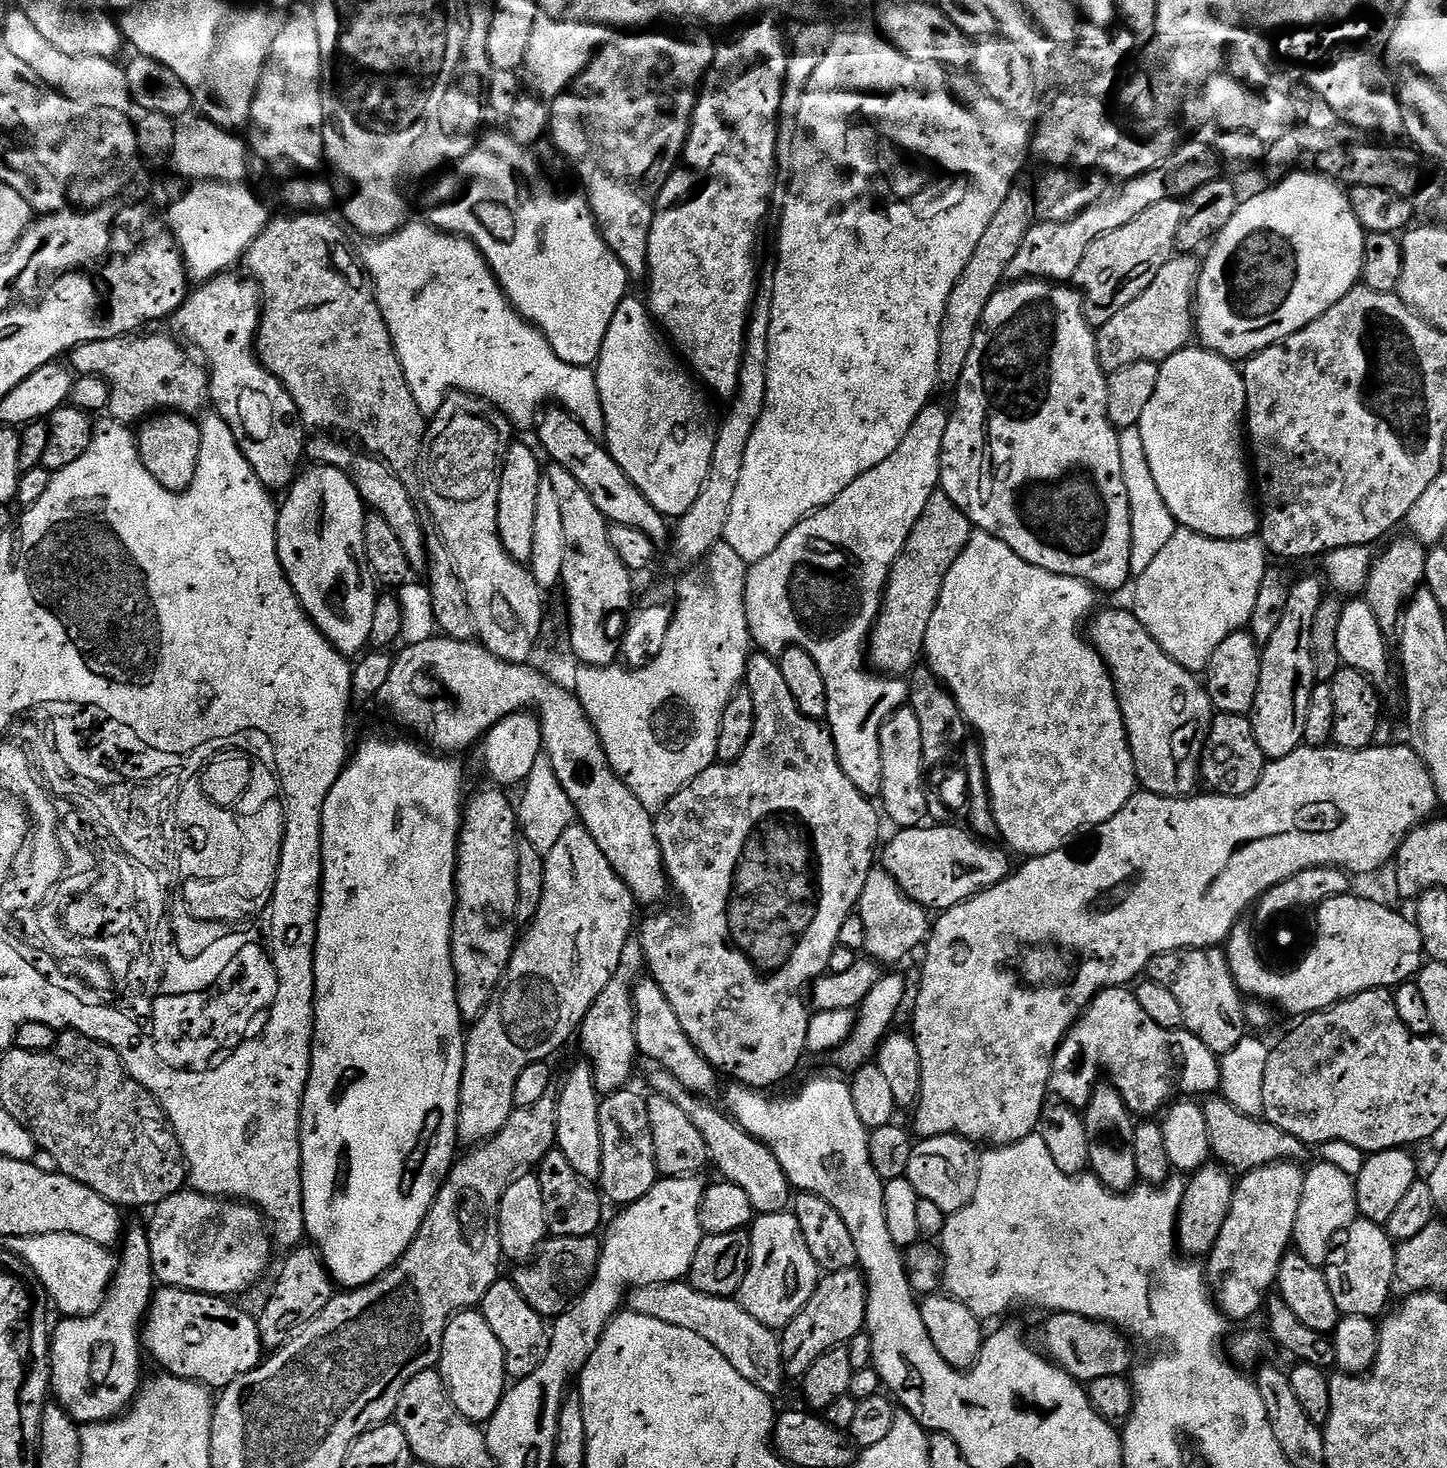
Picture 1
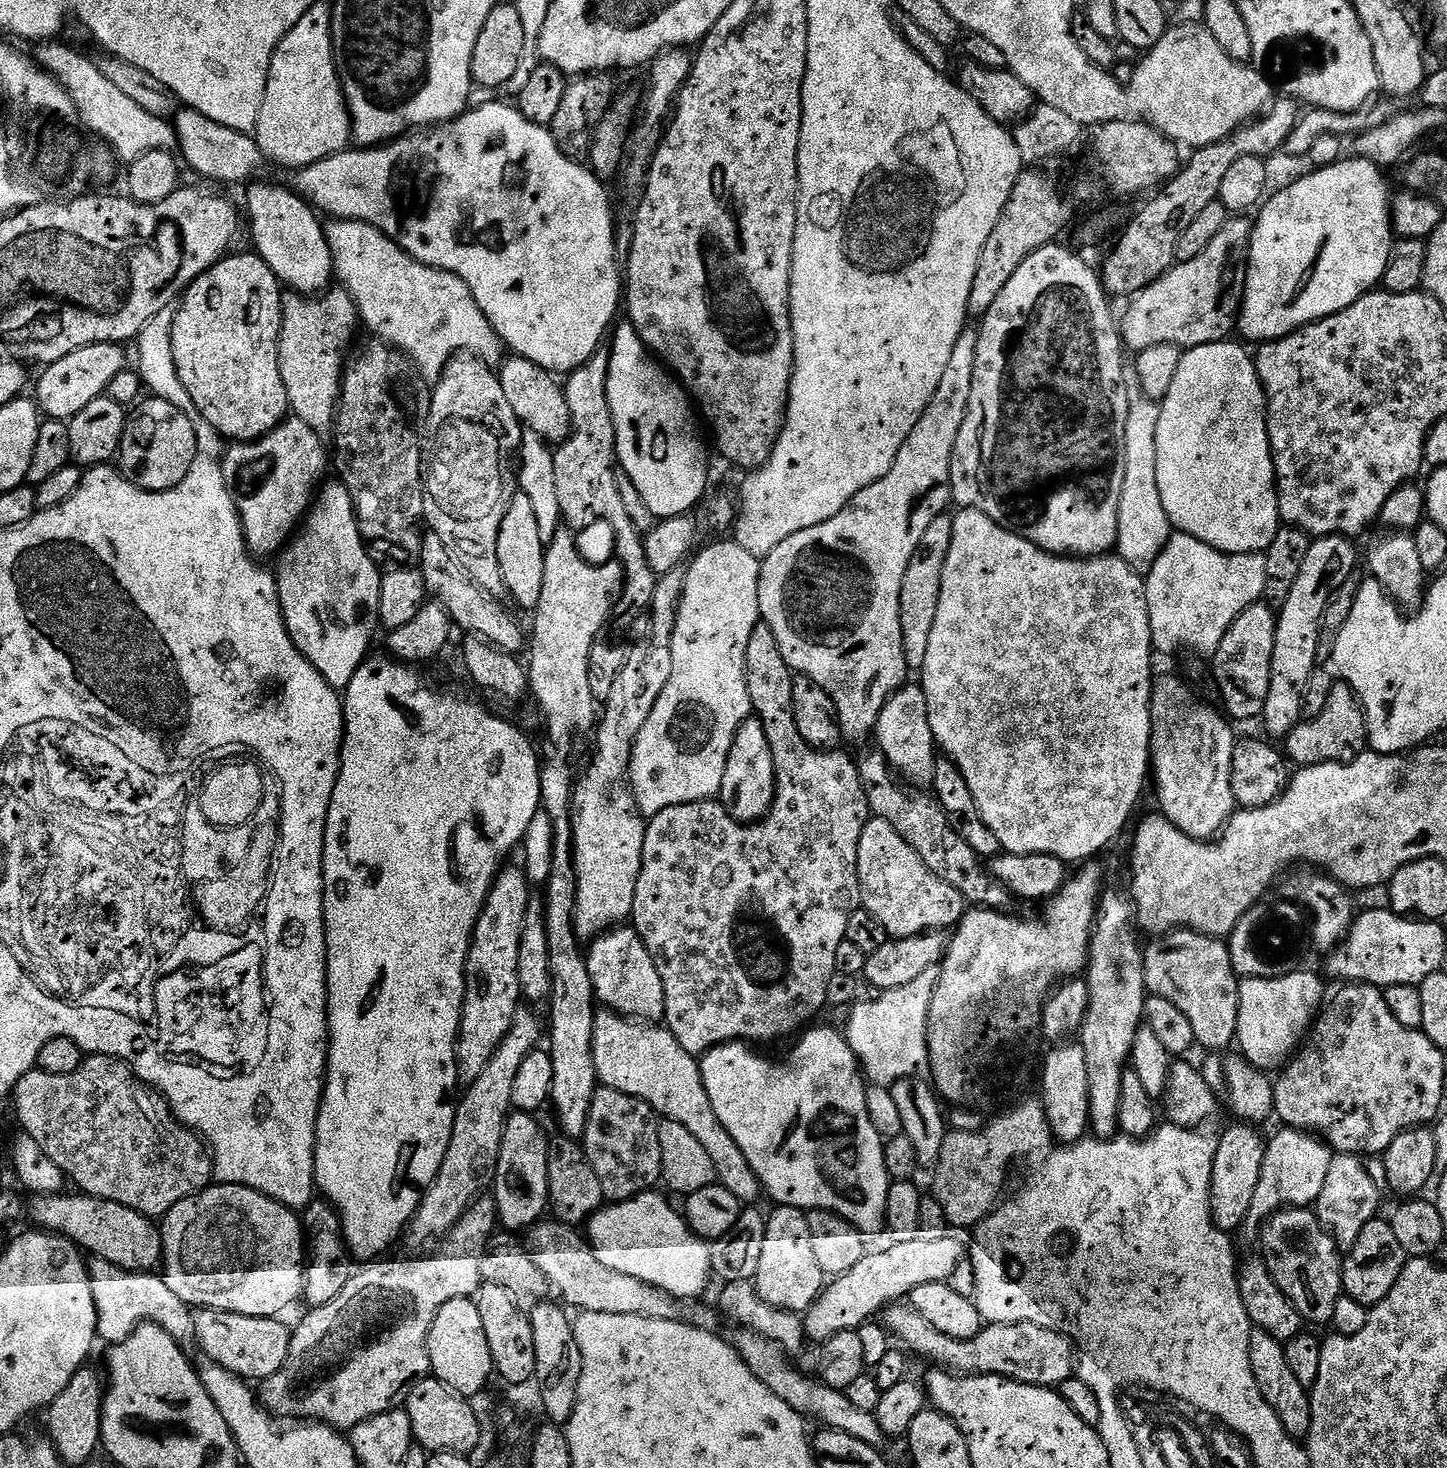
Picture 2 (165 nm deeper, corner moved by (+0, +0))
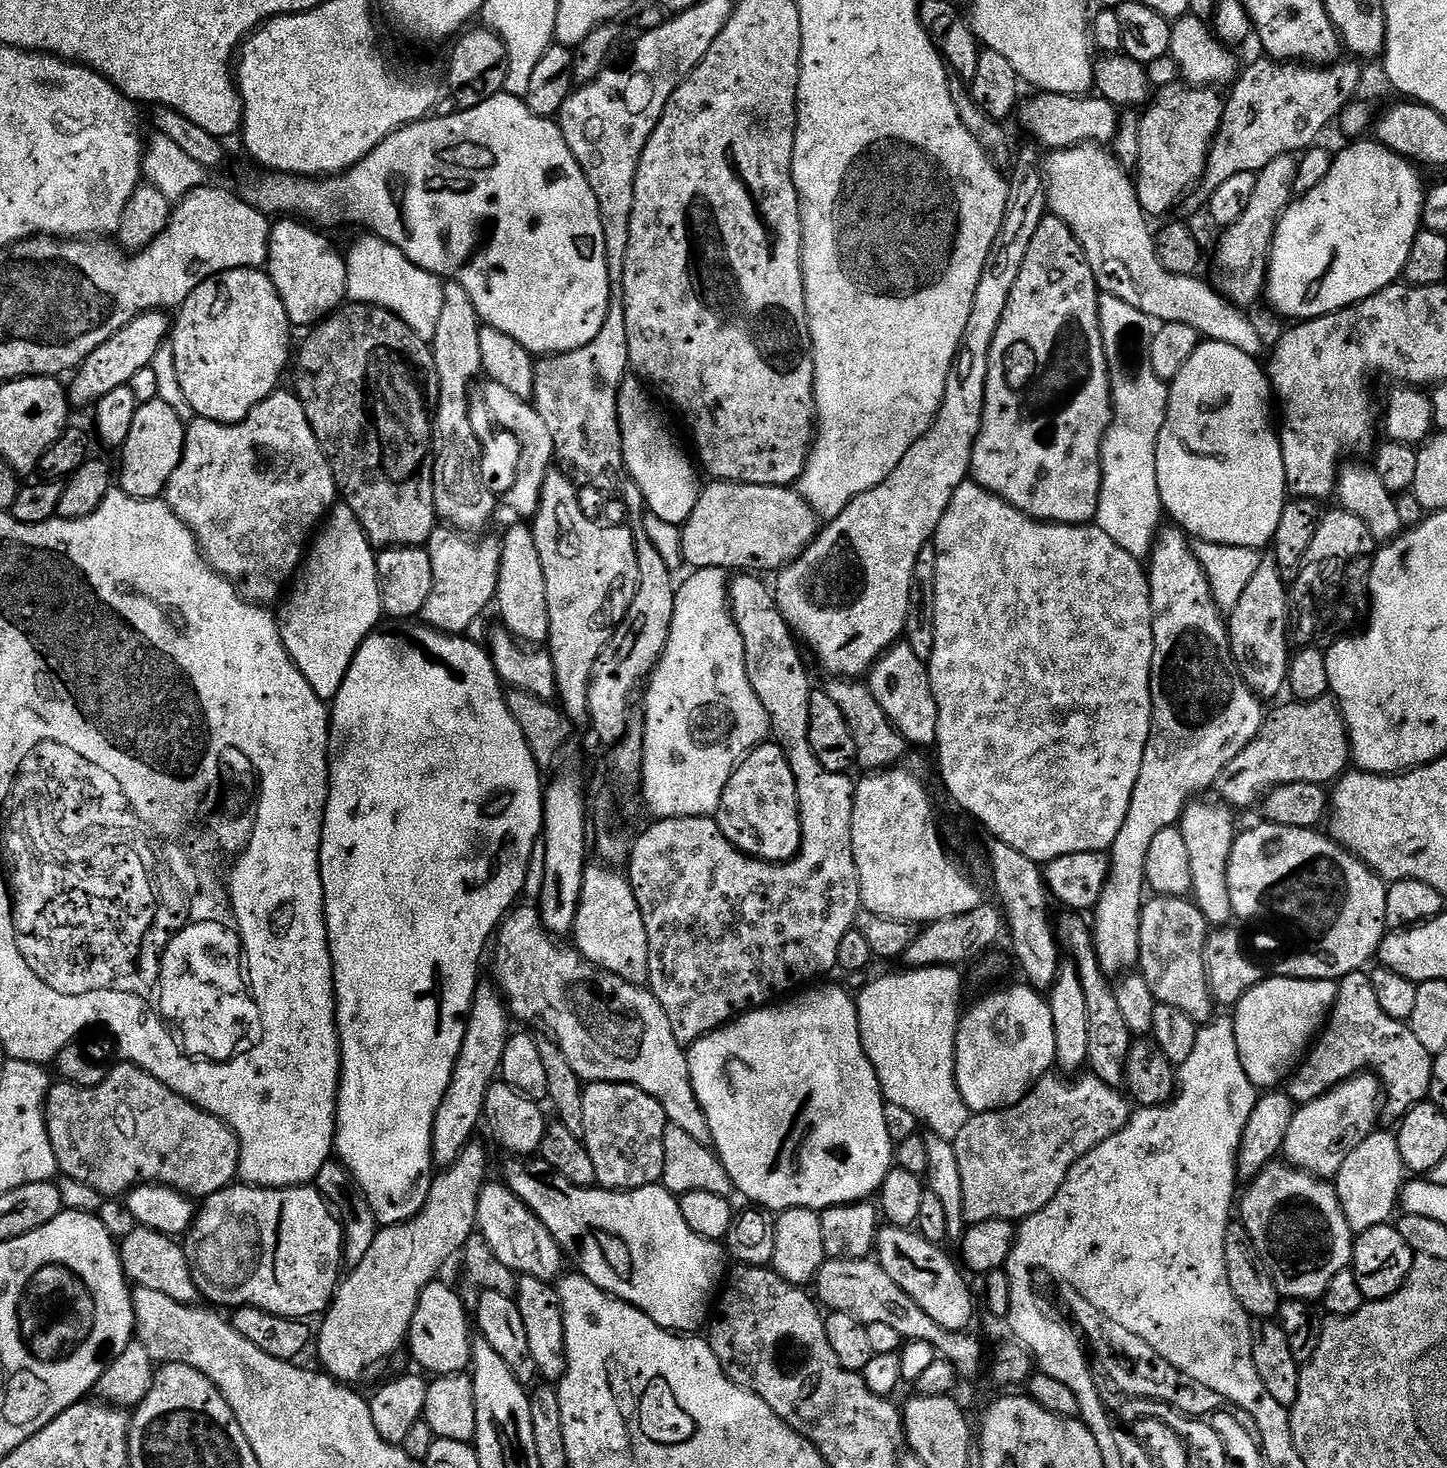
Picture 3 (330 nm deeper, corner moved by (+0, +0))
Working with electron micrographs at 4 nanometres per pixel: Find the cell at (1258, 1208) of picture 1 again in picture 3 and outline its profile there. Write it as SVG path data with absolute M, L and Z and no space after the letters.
M1372 1074L1351 1076L1337 1088L1331 1088L1317 1100L1301 1104L1295 1109L1289 1130L1286 1131L1282 1156L1291 1167L1311 1176L1335 1177L1346 1162L1346 1154L1354 1150L1372 1132L1377 1131L1376 1118L1382 1114L1382 1089Z

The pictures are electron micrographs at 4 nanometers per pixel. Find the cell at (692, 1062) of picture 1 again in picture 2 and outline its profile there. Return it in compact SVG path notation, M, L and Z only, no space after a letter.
M616 926L591 941L586 959L588 973L592 979L592 990L597 1001L604 1003L605 1009L625 1018L635 1018L641 1022L660 1022L664 1019L664 995L662 978L650 958L650 950L642 942L636 929L631 926Z

